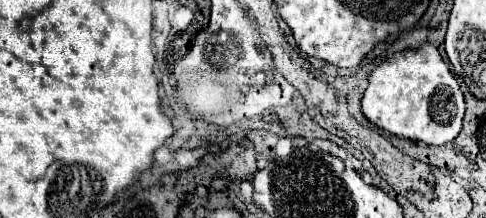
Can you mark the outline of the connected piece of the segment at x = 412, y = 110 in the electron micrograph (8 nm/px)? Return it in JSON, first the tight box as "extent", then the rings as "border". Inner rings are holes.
{"extent":[361,44,465,146],"border":[[[423,44],[417,50],[397,52],[373,70],[361,110],[369,122],[393,136],[441,146],[453,142],[461,132],[465,104],[459,82],[443,62],[439,50],[433,44]]]}

